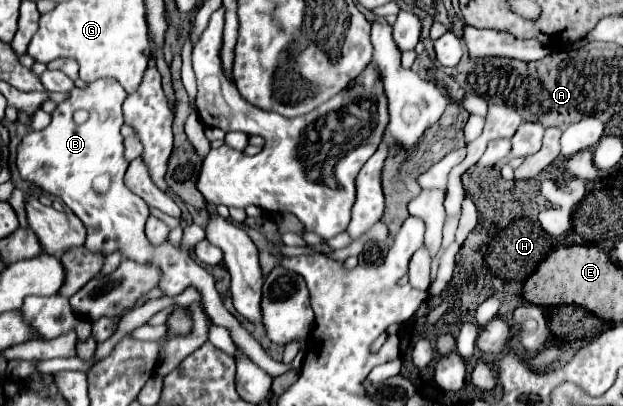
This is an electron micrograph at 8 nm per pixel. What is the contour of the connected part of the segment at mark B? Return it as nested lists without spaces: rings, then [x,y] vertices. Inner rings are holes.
[[[98,79],[94,83],[88,83],[84,89],[72,89],[70,97],[62,103],[52,113],[52,123],[36,133],[28,133],[22,143],[18,145],[18,171],[22,179],[32,181],[34,185],[42,187],[44,191],[60,197],[86,225],[88,237],[86,237],[86,247],[90,251],[102,251],[104,255],[122,251],[124,257],[134,259],[134,261],[152,261],[160,265],[162,269],[162,279],[160,279],[160,289],[168,295],[174,297],[182,293],[188,285],[194,285],[202,297],[204,305],[210,311],[210,317],[216,325],[222,325],[230,331],[234,343],[244,349],[244,353],[266,373],[272,377],[282,375],[290,369],[300,370],[305,358],[305,351],[297,353],[294,360],[289,364],[278,363],[272,357],[264,353],[260,343],[238,323],[234,315],[230,315],[222,299],[214,287],[214,277],[200,267],[196,261],[188,259],[188,247],[194,245],[196,241],[206,239],[204,227],[198,225],[188,225],[184,229],[184,239],[182,239],[182,249],[174,249],[170,243],[164,243],[160,247],[152,247],[144,235],[144,223],[150,215],[148,205],[134,195],[130,189],[124,185],[124,175],[128,169],[128,159],[124,157],[124,137],[120,135],[120,127],[124,125],[124,115],[122,115],[122,103],[126,99],[126,91],[118,81],[110,79]]]

